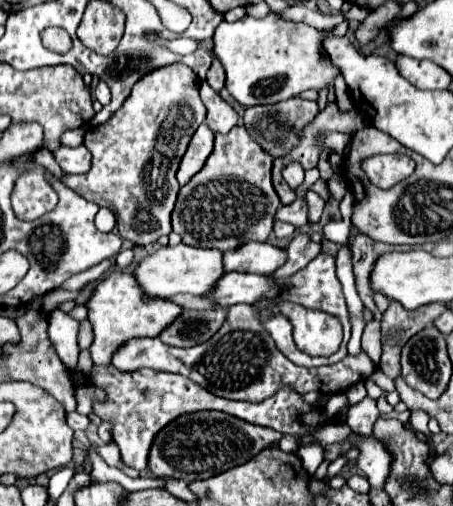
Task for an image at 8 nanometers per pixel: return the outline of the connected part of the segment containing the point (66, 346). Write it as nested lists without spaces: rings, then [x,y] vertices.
[[[57,309],[50,314],[49,324],[48,335],[51,343],[55,345],[55,351],[59,353],[61,361],[69,367],[68,370],[78,387],[86,381],[85,377],[78,373],[75,367],[77,365],[77,355],[79,355],[79,347],[77,347],[77,327],[79,327],[79,321]]]

